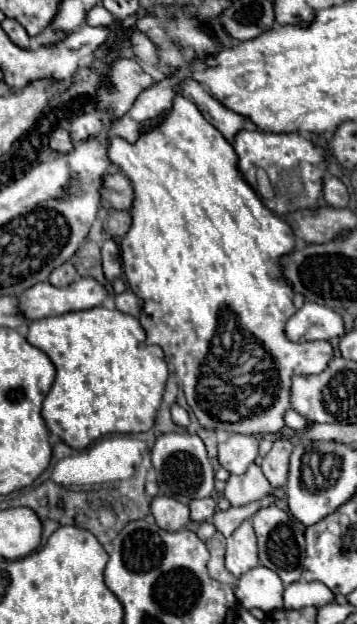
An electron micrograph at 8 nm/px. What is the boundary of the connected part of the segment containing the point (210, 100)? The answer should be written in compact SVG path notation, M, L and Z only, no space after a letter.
M189 78L179 88L181 88L181 94L199 108L199 112L205 116L205 120L211 122L225 136L227 142L233 142L233 138L235 138L235 134L239 130L255 130L257 128L251 120L247 120L247 118L243 118L243 116L227 110L199 82L195 82L195 80Z

